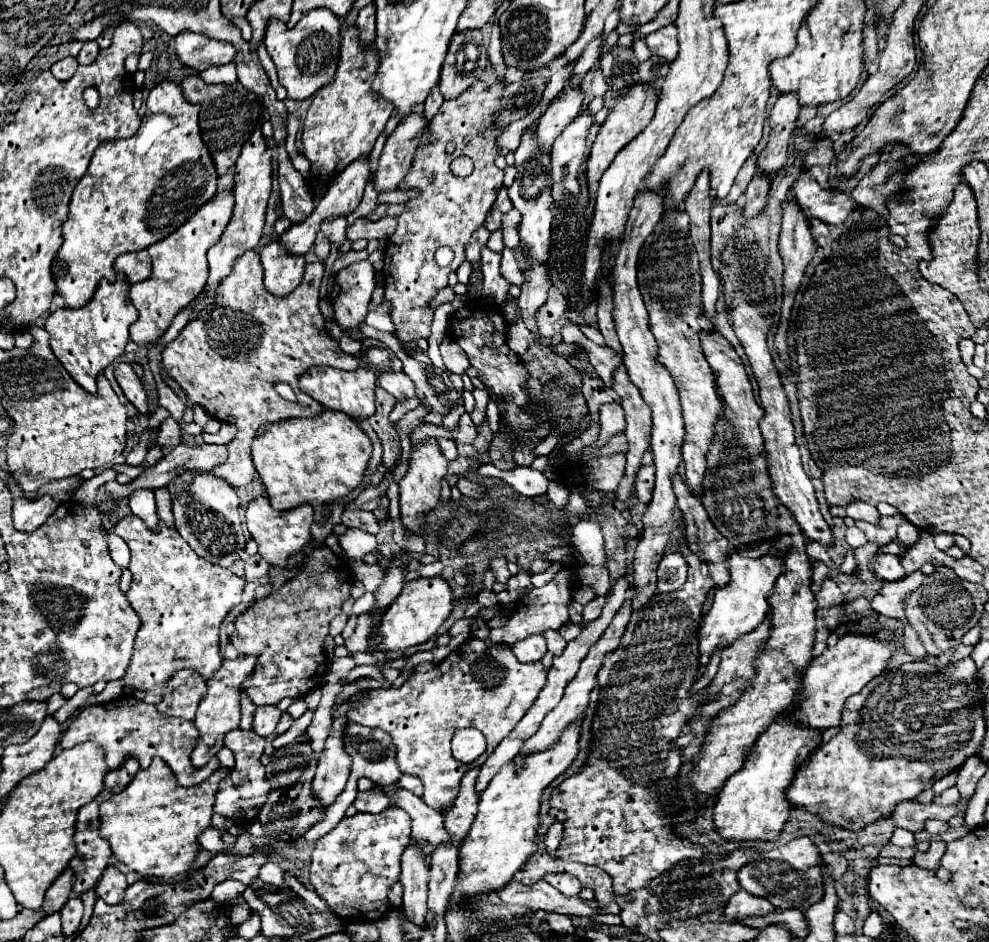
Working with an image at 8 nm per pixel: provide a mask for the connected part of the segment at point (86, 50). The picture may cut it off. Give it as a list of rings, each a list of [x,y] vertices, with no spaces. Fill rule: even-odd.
[[[86,41],[84,47],[82,47],[82,51],[80,51],[80,55],[76,59],[78,59],[80,65],[90,65],[96,59],[96,55],[98,55],[96,41]]]

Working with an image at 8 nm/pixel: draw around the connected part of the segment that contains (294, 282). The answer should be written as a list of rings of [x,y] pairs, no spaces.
[[[278,241],[266,245],[260,259],[264,265],[264,285],[274,297],[286,297],[302,283],[306,267],[304,257],[288,255]]]

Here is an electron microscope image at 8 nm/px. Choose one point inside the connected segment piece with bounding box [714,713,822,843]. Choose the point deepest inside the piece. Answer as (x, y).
(752, 805)

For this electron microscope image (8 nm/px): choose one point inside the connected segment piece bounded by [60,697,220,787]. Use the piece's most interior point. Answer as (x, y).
(139, 730)

